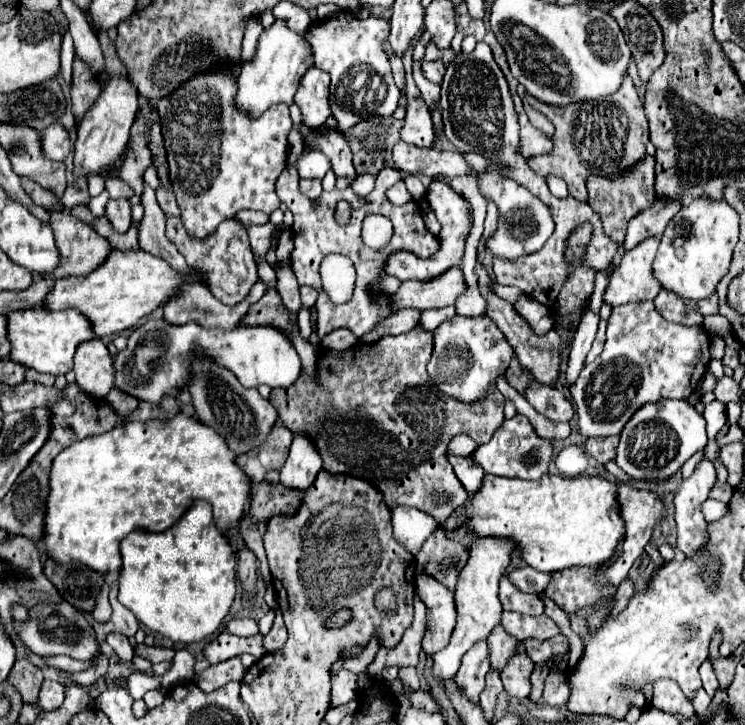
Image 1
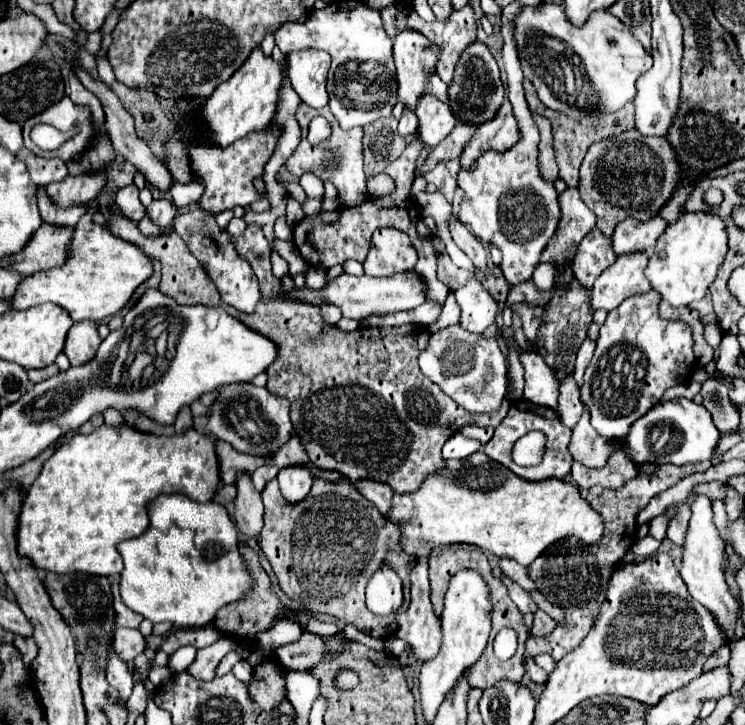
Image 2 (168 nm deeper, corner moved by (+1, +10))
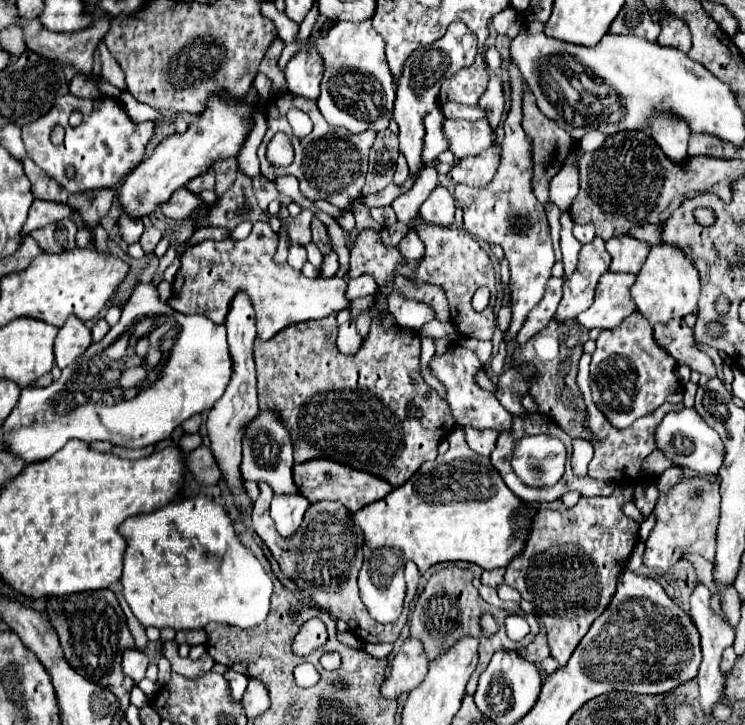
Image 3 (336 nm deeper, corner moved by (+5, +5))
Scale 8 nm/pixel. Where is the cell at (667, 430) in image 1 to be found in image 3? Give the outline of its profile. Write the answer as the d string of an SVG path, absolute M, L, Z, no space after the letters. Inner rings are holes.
M681 409L681 411L669 411L663 421L657 425L655 431L655 447L673 461L673 465L687 467L699 475L703 473L717 473L719 465L723 463L725 449L721 443L721 437L717 431L713 431L695 409Z

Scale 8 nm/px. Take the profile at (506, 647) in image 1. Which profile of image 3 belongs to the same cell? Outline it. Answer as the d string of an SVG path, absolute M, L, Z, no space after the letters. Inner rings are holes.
M445 567L445 569L439 569L435 571L425 589L421 591L417 603L415 603L415 611L411 613L411 635L421 639L423 645L425 645L425 653L429 655L429 659L435 659L441 651L445 651L455 639L459 639L461 635L473 635L481 641L481 649L479 649L479 665L477 669L473 671L469 683L467 683L467 693L473 695L475 693L475 687L477 687L477 679L479 675L485 671L485 667L489 665L491 657L495 651L503 649L503 651L513 651L513 649L519 649L519 647L525 647L533 641L533 637L537 635L539 631L539 625L535 621L533 615L527 615L523 611L519 611L519 615L525 617L525 621L529 623L531 631L519 641L511 641L507 635L505 635L505 629L503 629L503 617L507 615L507 611L499 611L495 607L491 607L477 591L477 587L473 585L473 571L471 569L463 569L463 567ZM483 613L491 613L495 619L497 619L497 627L499 631L493 635L493 637L485 637L483 631L481 631L481 615ZM465 623L471 623L473 627L463 627Z

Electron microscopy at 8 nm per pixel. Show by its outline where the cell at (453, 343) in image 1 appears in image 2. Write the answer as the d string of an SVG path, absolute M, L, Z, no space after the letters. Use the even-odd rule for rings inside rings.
M459 324L447 326L431 336L429 346L419 356L419 366L431 382L473 414L497 410L507 394L507 358L497 338L485 340L481 334L467 332Z

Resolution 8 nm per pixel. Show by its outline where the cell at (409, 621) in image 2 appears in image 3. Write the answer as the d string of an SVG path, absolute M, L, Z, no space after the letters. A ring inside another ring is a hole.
M407 635L403 639L401 651L391 661L391 673L385 679L385 685L381 687L383 695L399 699L401 693L409 693L425 679L427 667L429 667L429 657L423 649L423 643Z

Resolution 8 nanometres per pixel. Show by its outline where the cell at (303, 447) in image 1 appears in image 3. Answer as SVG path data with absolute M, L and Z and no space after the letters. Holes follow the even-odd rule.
M275 495L271 501L271 517L283 537L293 535L301 525L309 501L303 495Z

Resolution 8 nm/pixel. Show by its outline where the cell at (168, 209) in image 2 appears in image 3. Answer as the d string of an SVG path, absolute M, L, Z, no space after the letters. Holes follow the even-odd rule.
M147 225L141 239L139 239L139 243L141 243L145 253L151 253L155 249L155 245L159 243L159 239L161 239L161 231L157 227L153 227L153 225Z

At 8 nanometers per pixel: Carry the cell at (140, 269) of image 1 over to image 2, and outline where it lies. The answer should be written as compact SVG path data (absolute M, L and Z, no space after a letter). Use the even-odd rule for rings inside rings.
M89 210L77 224L73 238L67 248L67 260L63 266L41 270L37 274L25 276L17 292L11 298L11 310L27 310L37 304L57 304L69 312L73 322L91 320L101 322L119 312L135 288L153 274L153 264L145 252L141 252L131 242L109 234L105 226L93 224L91 216L95 210Z

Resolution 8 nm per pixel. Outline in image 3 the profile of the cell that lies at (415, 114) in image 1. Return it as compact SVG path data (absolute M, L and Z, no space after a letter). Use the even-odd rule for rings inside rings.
M487 119L479 121L443 121L443 135L449 141L449 151L463 159L469 155L479 155L493 141L493 131L489 129Z

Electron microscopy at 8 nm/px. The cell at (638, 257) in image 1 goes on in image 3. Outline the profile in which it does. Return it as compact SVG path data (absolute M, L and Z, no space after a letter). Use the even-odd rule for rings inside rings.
M607 271L597 283L593 305L587 311L579 313L577 321L587 329L617 327L629 313L635 311L631 299L633 283L635 283L633 273Z

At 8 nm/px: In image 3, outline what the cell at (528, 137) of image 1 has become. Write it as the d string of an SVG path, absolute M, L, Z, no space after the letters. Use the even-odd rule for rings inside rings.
M495 139L495 143L491 143L491 147L487 147L483 153L459 161L459 165L449 171L449 179L453 183L465 183L469 187L487 187L499 167L499 157L501 143Z

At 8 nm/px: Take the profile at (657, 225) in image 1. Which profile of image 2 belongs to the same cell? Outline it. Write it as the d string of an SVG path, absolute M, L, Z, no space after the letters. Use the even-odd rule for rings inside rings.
M659 216L641 222L637 218L625 218L613 232L613 252L617 256L621 254L633 254L633 252L645 252L651 250L657 242L657 238L665 232L667 222Z

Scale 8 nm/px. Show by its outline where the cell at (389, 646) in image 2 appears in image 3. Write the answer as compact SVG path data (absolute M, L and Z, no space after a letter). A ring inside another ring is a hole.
M377 643L377 645L365 645L363 649L365 649L369 655L373 655L373 657L387 657L387 655L391 653L393 645L391 645L391 643Z

